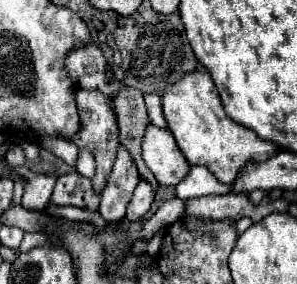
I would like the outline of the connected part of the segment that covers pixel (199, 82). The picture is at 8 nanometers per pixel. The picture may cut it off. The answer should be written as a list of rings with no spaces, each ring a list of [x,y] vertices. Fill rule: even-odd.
[[[205,69],[185,75],[185,79],[169,87],[169,91],[165,91],[161,99],[169,131],[173,133],[187,161],[191,165],[207,167],[211,173],[215,173],[219,181],[231,183],[237,179],[241,167],[245,167],[249,161],[261,163],[279,153],[279,147],[275,143],[259,139],[251,129],[245,129],[243,125],[227,117],[219,91]]]

